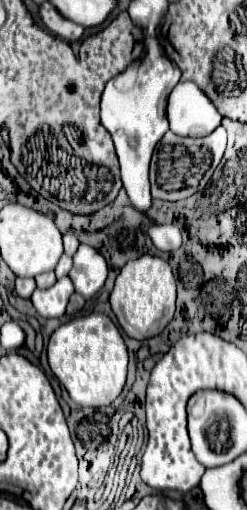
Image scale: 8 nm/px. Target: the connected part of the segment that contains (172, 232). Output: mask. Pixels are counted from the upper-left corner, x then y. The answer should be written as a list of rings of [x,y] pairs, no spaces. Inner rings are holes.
[[[151,224],[147,236],[151,238],[153,246],[157,250],[163,250],[163,252],[173,252],[173,250],[177,250],[181,246],[181,232],[173,224],[169,224],[169,226]]]

